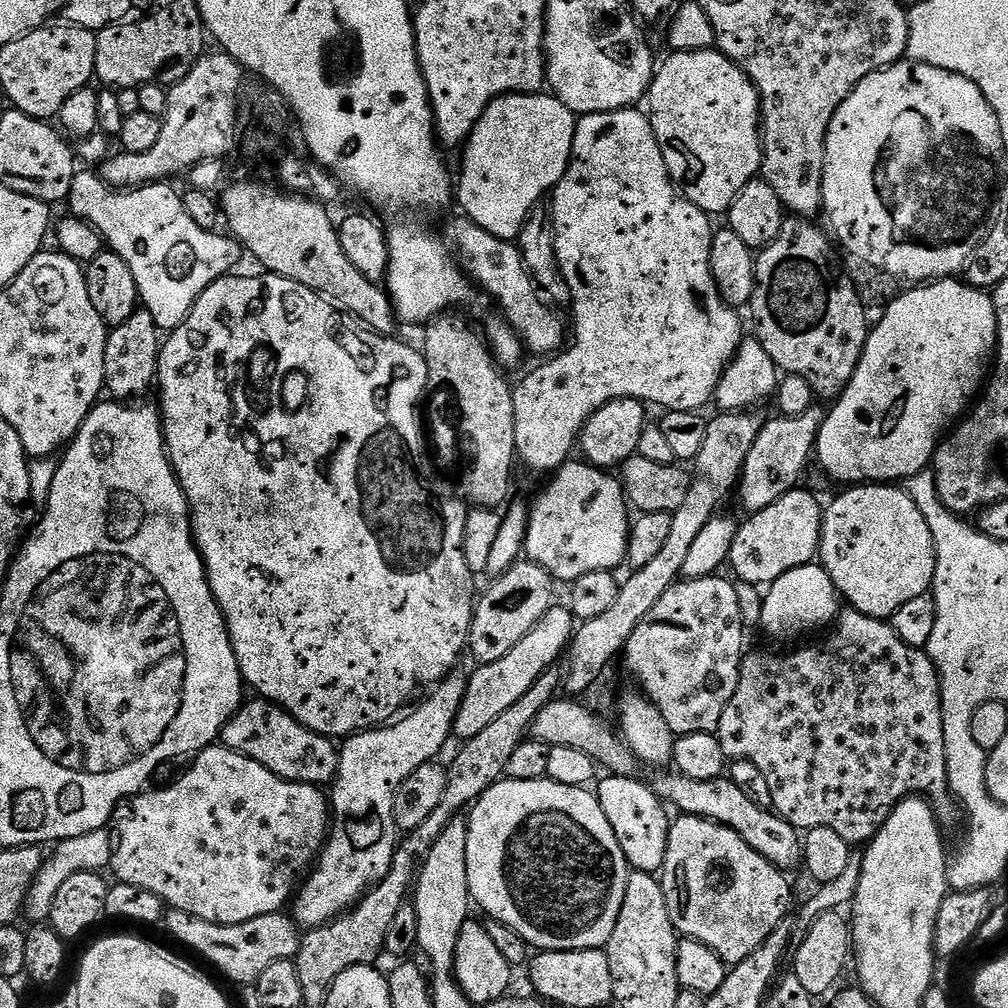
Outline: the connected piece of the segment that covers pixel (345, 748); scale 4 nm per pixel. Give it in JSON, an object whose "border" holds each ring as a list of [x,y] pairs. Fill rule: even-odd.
{"border":[[[453,670],[429,691],[432,693],[409,716],[401,715],[395,722],[358,732],[339,745],[336,779],[330,785],[328,838],[290,908],[301,929],[321,928],[347,912],[391,870],[398,843],[394,794],[398,794],[398,786],[402,786],[418,766],[433,763],[444,743],[453,739],[454,718],[458,718],[467,685],[468,676]]]}

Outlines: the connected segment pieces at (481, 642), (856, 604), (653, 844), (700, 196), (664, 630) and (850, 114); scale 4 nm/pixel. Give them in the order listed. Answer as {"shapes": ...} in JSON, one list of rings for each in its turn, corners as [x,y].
{"shapes":[[[[524,558],[512,565],[507,572],[495,577],[493,584],[485,590],[477,599],[472,613],[472,629],[468,635],[467,651],[472,652],[477,665],[498,662],[534,630],[534,626],[553,607],[552,587],[554,581],[552,575],[542,566],[532,563]]],[[[864,482],[849,487],[832,505],[824,508],[818,560],[830,574],[837,593],[848,599],[849,609],[879,620],[888,620],[898,606],[929,591],[936,573],[934,538],[922,510],[918,510],[914,498],[910,498],[903,487],[888,482]]],[[[608,774],[603,778],[605,780],[599,781],[600,788],[597,787],[595,793],[600,800],[602,814],[606,814],[610,827],[614,829],[614,838],[618,838],[618,846],[622,846],[622,854],[626,858],[629,869],[637,872],[659,873],[666,862],[669,809],[651,787],[647,783],[643,784],[636,776]]],[[[707,48],[701,52],[672,52],[669,57],[665,64],[661,63],[657,67],[656,75],[652,78],[652,87],[648,89],[646,97],[646,105],[648,104],[646,112],[651,119],[654,134],[658,138],[658,146],[662,150],[662,158],[666,158],[666,166],[668,167],[668,173],[672,175],[672,181],[683,192],[687,200],[694,202],[694,206],[698,206],[703,212],[709,214],[715,214],[715,212],[720,212],[720,214],[727,213],[729,206],[734,202],[734,198],[738,198],[738,194],[742,194],[742,186],[746,186],[751,180],[757,179],[760,172],[762,159],[760,96],[756,93],[755,86],[752,85],[752,79],[730,57],[725,56],[719,50]]],[[[717,574],[697,580],[677,580],[670,590],[666,590],[666,594],[662,594],[662,598],[658,598],[654,610],[638,622],[622,653],[622,661],[628,667],[629,674],[640,683],[639,691],[652,700],[658,710],[662,710],[662,718],[666,718],[670,730],[677,737],[695,732],[715,733],[722,710],[726,710],[730,698],[734,698],[734,690],[738,690],[740,662],[746,655],[746,625],[738,606],[736,584],[722,577]]],[[[903,60],[892,64],[882,71],[868,75],[847,96],[845,102],[834,114],[827,131],[826,150],[824,151],[823,168],[823,211],[838,242],[846,242],[846,246],[858,256],[872,260],[872,264],[880,264],[880,268],[888,268],[888,272],[896,272],[896,276],[916,280],[920,276],[928,276],[932,281],[947,279],[961,273],[968,265],[976,249],[980,247],[985,235],[984,219],[988,211],[994,208],[994,193],[998,166],[1004,159],[1002,150],[1001,123],[994,113],[994,108],[987,102],[978,86],[965,76],[942,70],[940,67],[926,63]]]]}

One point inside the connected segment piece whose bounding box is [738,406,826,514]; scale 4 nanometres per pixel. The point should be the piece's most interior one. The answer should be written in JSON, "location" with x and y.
{"location":[781,451]}

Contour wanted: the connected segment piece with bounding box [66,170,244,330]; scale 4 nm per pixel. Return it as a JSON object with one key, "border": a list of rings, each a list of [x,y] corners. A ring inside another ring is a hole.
{"border":[[[80,170],[71,183],[66,201],[67,207],[70,206],[69,213],[75,219],[91,224],[105,245],[116,252],[133,271],[141,305],[162,330],[171,330],[181,325],[197,298],[208,288],[211,279],[235,271],[241,258],[244,258],[243,248],[235,237],[226,234],[222,236],[219,232],[206,231],[198,226],[194,218],[186,213],[183,195],[172,186],[171,183],[161,182],[140,188],[117,190],[105,183],[95,171]]]}

